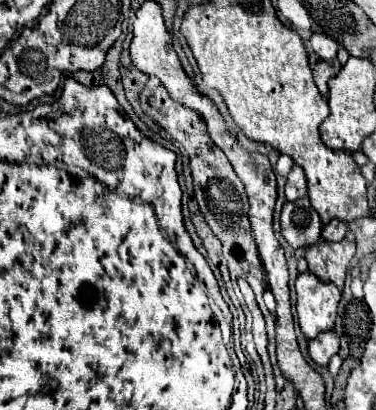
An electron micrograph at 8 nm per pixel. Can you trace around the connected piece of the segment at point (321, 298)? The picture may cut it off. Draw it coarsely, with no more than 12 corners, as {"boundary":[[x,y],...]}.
{"boundary":[[311,272],[295,282],[307,340],[331,330],[341,292]]}

